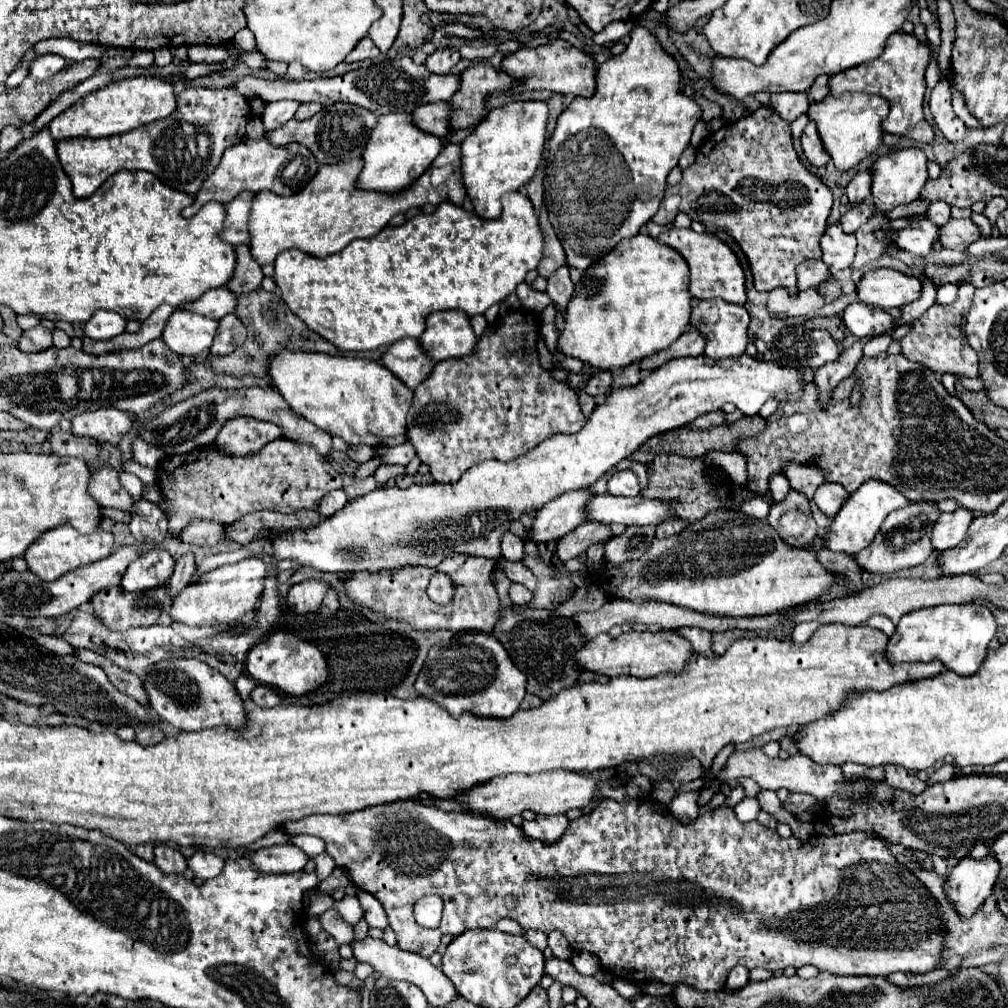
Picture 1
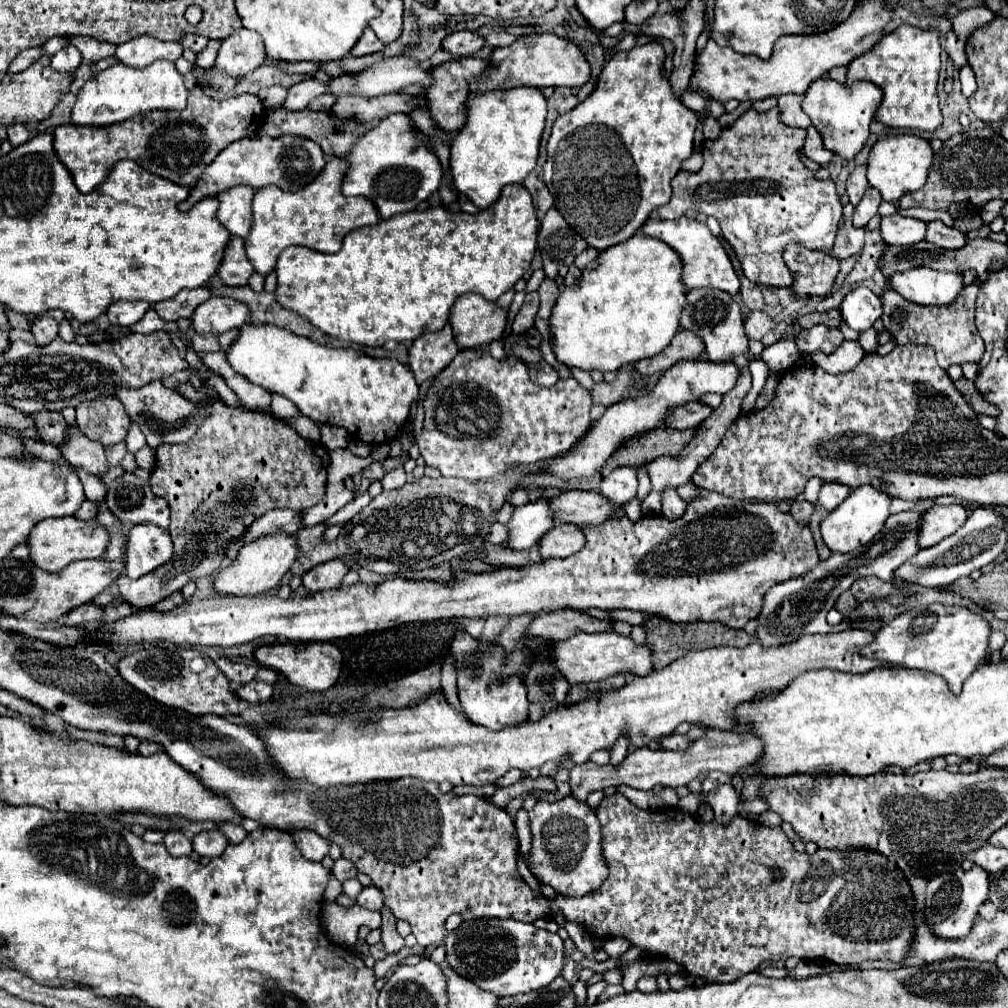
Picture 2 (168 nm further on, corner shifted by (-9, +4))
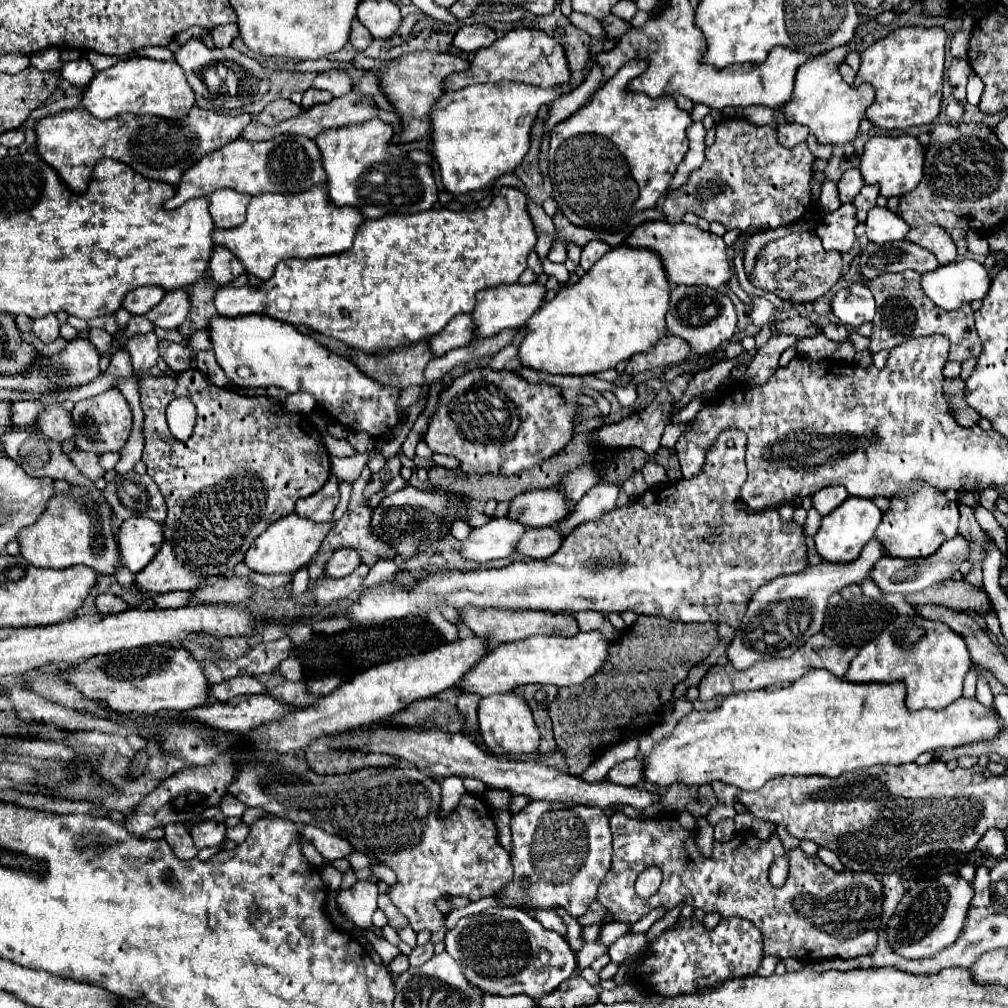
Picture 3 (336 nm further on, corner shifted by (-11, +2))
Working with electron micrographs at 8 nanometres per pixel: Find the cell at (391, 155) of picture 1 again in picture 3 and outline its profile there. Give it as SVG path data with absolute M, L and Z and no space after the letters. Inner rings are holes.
M380 119L360 125L328 129L316 137L330 183L334 205L358 207L366 219L380 219L392 213L420 213L430 209L438 199L432 169L392 155L392 127Z

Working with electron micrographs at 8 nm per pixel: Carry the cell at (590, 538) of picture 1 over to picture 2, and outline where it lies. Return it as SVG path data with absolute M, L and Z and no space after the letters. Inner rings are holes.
M556 523L550 531L546 531L546 535L542 535L538 545L542 559L564 559L584 547L584 533L576 525Z

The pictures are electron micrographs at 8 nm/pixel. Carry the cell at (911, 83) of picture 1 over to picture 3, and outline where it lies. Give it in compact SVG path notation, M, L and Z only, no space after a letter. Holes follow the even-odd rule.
M898 27L862 51L862 63L854 85L874 85L876 99L866 111L866 117L874 125L882 129L908 129L932 123L938 117L944 77L944 43L946 33L942 27Z

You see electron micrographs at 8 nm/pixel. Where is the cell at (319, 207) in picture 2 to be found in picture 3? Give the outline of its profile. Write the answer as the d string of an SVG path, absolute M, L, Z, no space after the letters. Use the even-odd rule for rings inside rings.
M320 183L296 197L284 197L280 193L260 193L252 197L246 223L230 231L216 229L214 241L216 245L226 245L236 253L250 275L266 281L274 275L276 263L288 257L310 259L348 251L362 223L364 215L360 209L334 205L328 197L328 183Z

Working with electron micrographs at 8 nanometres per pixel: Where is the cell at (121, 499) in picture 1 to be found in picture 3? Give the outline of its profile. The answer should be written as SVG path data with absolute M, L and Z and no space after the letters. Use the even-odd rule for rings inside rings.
M50 405L46 411L40 415L38 427L42 433L56 443L64 441L76 441L76 427L68 411L64 411L60 405Z

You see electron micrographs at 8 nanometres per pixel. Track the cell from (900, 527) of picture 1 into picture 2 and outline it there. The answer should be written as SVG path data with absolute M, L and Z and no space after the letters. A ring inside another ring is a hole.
M898 513L890 515L886 519L886 527L882 533L874 539L872 547L860 547L858 551L852 551L850 555L838 555L832 553L826 561L820 561L814 571L808 571L806 575L788 579L786 583L778 583L764 595L762 611L756 617L758 627L754 637L762 643L762 647L778 647L786 643L794 643L804 635L812 633L834 633L836 627L828 625L826 613L834 607L838 595L852 587L854 579L862 579L868 575L874 575L882 581L892 581L894 571L908 561L914 553L920 551L918 547L918 513Z

